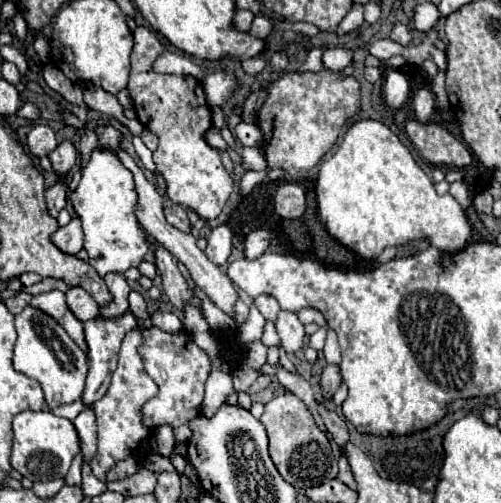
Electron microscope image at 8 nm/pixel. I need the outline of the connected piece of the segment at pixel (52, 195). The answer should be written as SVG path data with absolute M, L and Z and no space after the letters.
M58 183L46 191L46 207L52 217L58 217L58 213L66 207L66 187L62 183Z

